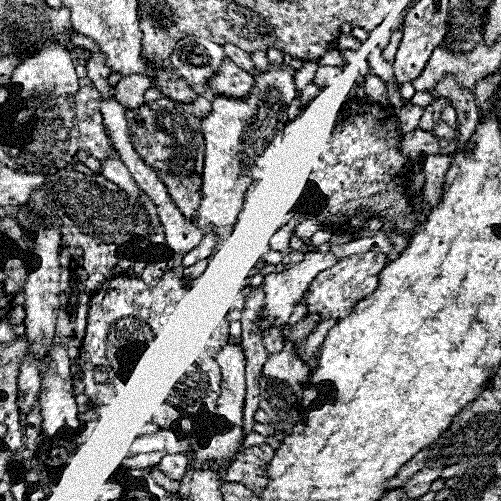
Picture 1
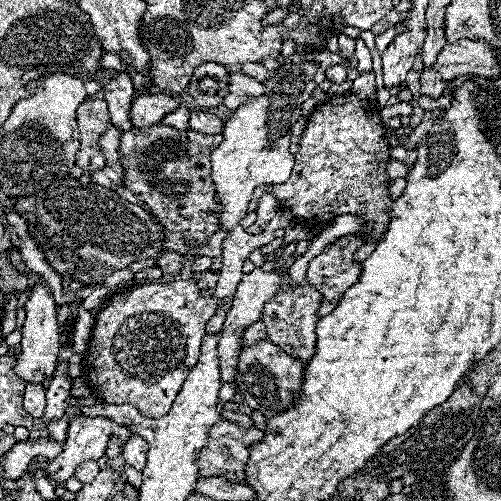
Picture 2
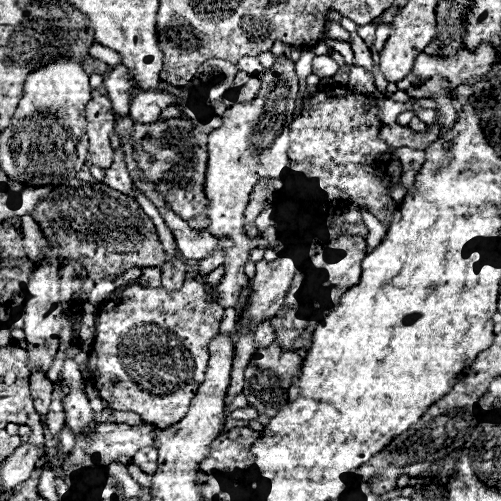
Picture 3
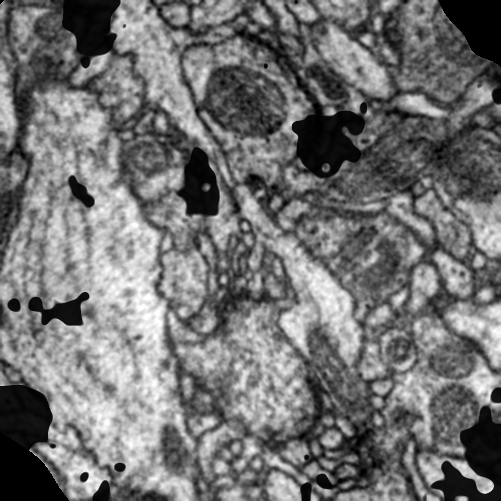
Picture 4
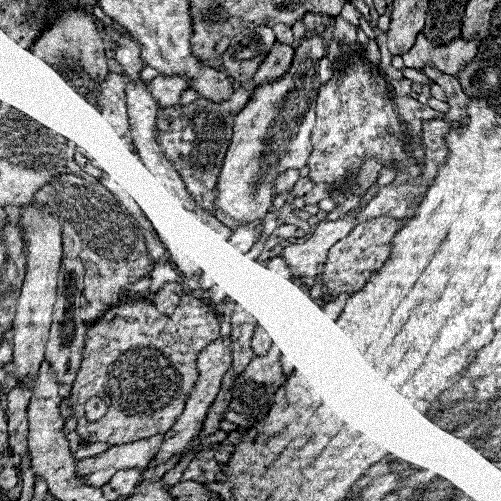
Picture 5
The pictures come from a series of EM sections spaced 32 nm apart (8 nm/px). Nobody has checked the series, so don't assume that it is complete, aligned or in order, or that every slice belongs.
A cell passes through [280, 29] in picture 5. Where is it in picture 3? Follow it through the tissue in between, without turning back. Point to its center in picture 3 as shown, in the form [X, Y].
[250, 64]

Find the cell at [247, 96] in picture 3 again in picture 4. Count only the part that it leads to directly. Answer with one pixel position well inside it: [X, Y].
[371, 366]

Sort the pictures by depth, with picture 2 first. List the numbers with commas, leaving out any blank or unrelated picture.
2, 4, 3, 1, 5

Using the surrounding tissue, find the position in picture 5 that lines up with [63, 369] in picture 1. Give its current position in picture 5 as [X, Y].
[52, 407]

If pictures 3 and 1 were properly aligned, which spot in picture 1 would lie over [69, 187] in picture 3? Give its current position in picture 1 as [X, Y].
[61, 178]

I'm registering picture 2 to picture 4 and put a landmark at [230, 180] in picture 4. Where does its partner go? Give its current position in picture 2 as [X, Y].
[224, 303]

